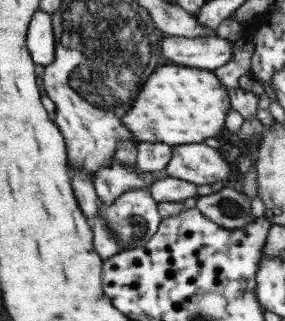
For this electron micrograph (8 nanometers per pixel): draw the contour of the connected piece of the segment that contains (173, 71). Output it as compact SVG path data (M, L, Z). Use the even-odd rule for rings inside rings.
M162 66L158 68L144 92L136 100L136 108L122 119L136 142L182 145L204 143L220 134L227 125L232 102L228 88L213 71L186 66Z

